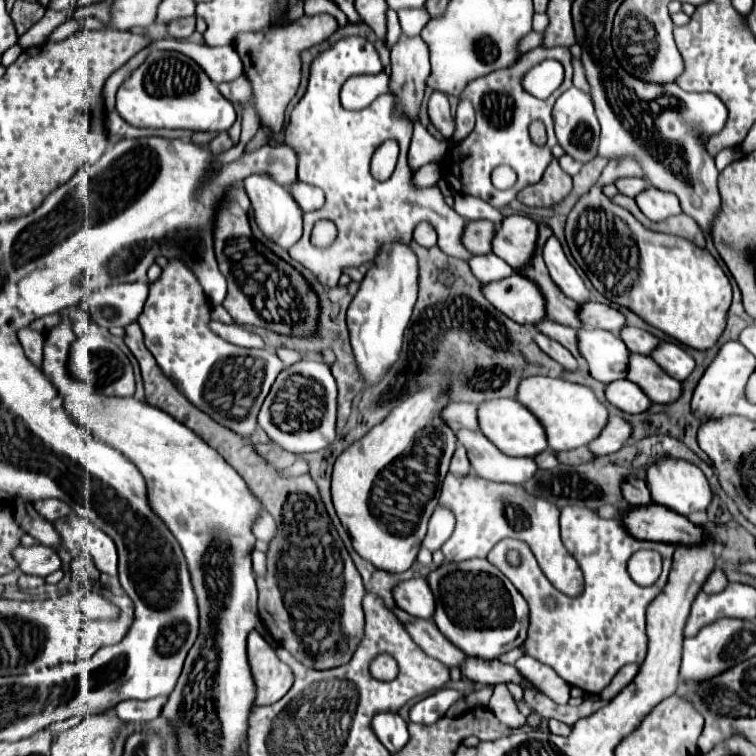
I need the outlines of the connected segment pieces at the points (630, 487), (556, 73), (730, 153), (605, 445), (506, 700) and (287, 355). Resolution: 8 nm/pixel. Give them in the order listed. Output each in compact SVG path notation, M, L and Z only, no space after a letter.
M630 478L622 484L622 490L624 490L624 500L630 506L648 506L648 504L652 504L652 496L650 496L648 486L646 486L644 480Z
M544 60L524 74L524 90L536 98L548 98L564 80L564 68L556 60Z
M724 148L716 154L716 168L724 170L728 164L732 164L738 158L738 152L734 148Z
M610 416L606 428L602 430L602 434L588 444L588 448L596 454L596 456L604 456L604 454L612 454L618 452L628 438L632 436L632 426L620 418L620 416Z
M500 684L500 686L494 686L494 694L488 704L488 708L494 712L494 716L506 726L510 726L510 698L512 698L512 694L508 692L508 688L504 684Z
M278 348L276 354L280 356L280 360L284 362L284 366L292 366L296 362L300 362L300 354L294 352L294 350L288 350L288 348Z

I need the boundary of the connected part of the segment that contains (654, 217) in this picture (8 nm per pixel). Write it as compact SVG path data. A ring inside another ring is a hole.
M648 186L634 200L636 200L638 208L642 210L642 214L646 218L650 218L652 222L660 222L660 220L666 220L670 216L678 216L680 214L678 198L674 194L670 194L670 192L656 190L654 186Z

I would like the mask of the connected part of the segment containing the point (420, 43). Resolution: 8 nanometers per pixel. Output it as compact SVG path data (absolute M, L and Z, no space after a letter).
M400 34L392 52L392 94L400 100L402 112L414 120L424 96L426 76L430 74L428 44L422 36Z

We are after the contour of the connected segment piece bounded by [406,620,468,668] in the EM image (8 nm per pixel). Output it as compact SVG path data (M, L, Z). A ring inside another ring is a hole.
M416 620L412 624L406 624L406 630L428 656L440 660L448 668L462 668L464 660L468 658L460 648L444 638L432 620Z

